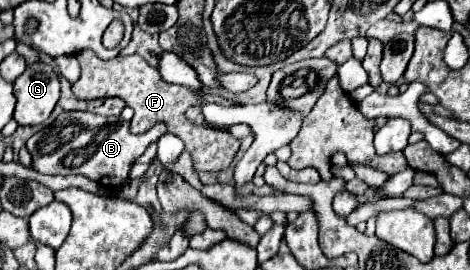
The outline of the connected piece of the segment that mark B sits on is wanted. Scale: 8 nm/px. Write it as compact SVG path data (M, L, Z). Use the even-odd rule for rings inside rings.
M64 111L56 117L56 121L48 127L44 127L42 131L38 131L36 135L32 135L26 143L30 155L32 155L32 169L38 173L46 173L46 175L84 175L92 181L98 181L100 185L110 183L110 179L116 183L122 183L128 177L130 165L146 151L146 147L154 141L158 141L160 135L164 135L166 127L164 125L156 125L154 129L150 129L146 135L132 135L128 131L128 121L124 121L122 117L102 117L102 115L94 115L88 111Z

